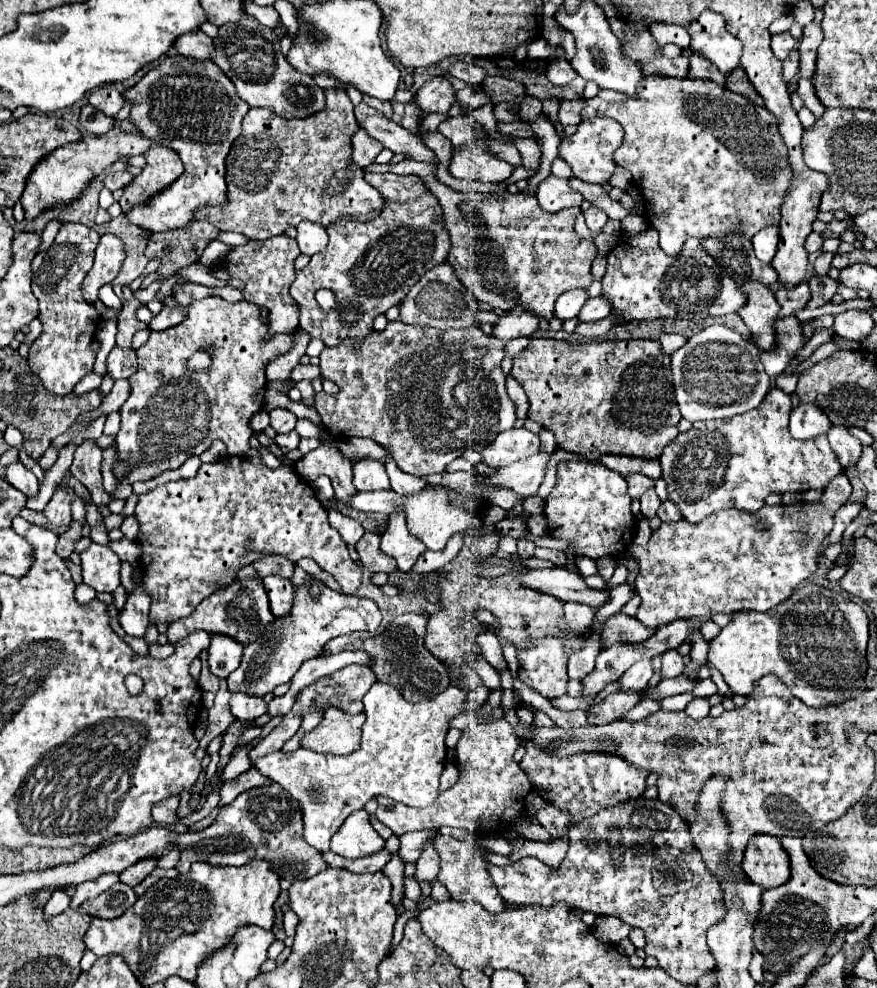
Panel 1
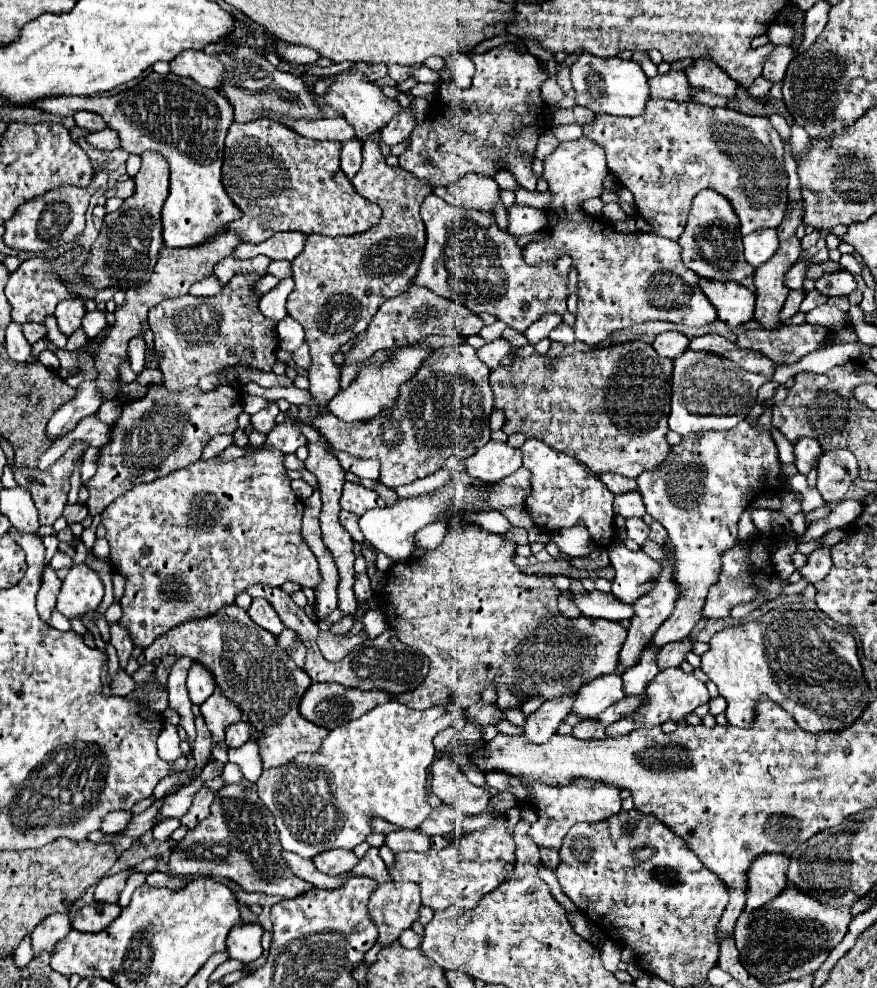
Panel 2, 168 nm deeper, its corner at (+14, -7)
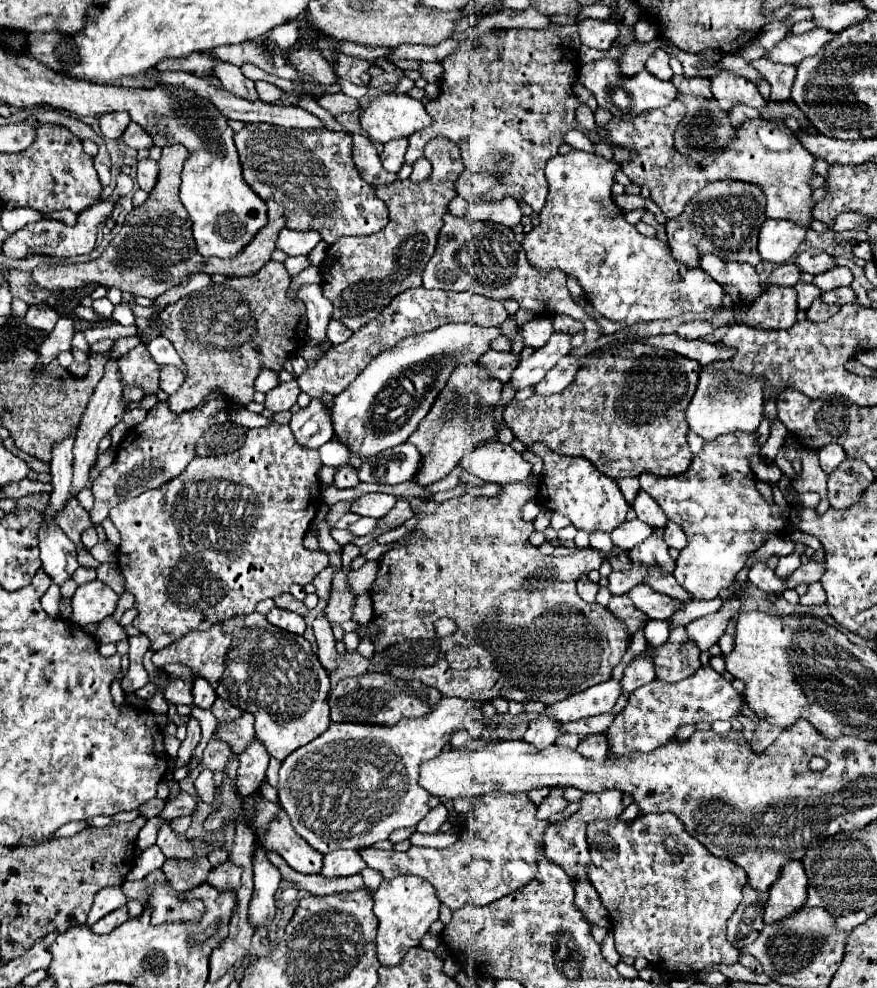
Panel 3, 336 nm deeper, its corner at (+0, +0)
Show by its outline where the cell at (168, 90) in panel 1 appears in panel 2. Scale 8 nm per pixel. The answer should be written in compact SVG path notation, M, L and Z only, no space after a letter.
M151 72L143 78L135 88L119 92L115 96L61 96L51 100L41 100L33 104L37 108L43 108L45 112L59 114L59 116L73 116L79 110L97 112L103 116L109 128L119 132L121 148L129 154L141 154L143 150L155 150L161 152L167 164L171 166L171 188L169 196L161 210L161 224L163 224L163 240L169 248L189 248L201 244L205 238L221 234L223 226L241 218L241 212L227 196L223 184L221 184L221 164L223 164L223 140L227 136L229 126L233 124L233 108L217 90L201 88L195 80L189 80L185 76L177 76L173 72L161 76L157 72Z

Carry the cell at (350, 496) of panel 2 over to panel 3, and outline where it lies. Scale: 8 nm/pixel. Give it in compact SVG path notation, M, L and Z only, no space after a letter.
M367 493L367 495L361 495L359 499L353 501L351 505L351 511L361 515L361 517L385 517L393 505L395 505L397 497L393 495L385 495L385 493Z

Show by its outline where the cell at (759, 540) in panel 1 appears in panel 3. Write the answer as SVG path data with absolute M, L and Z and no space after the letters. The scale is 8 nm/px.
M647 653L639 655L625 669L625 675L621 679L621 693L629 695L653 679L655 679L655 665L653 665L651 655Z

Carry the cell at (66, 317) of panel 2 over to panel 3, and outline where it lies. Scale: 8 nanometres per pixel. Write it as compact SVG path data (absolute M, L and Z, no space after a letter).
M61 317L51 335L37 347L39 363L49 365L51 361L55 361L61 351L67 351L71 347L73 335L75 335L75 321L71 317Z

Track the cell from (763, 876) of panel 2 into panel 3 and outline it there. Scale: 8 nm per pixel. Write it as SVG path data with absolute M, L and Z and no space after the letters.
M789 861L781 877L769 889L769 901L763 913L765 923L781 921L791 915L791 911L799 911L807 901L807 875L801 861Z

